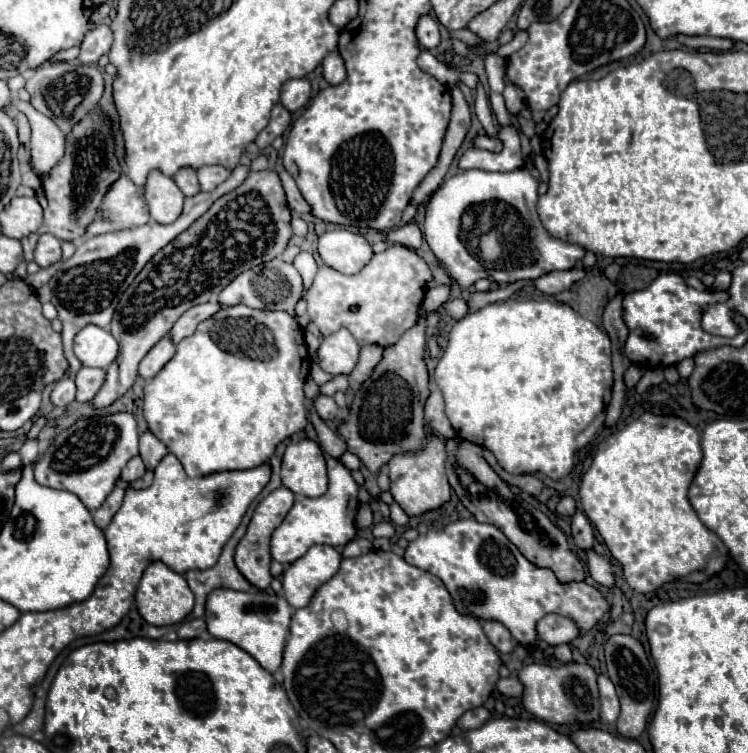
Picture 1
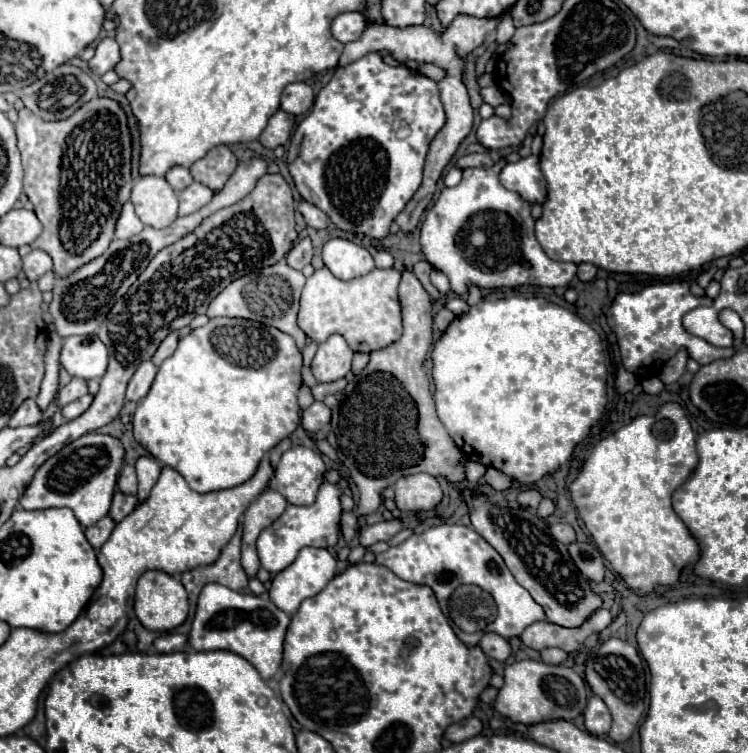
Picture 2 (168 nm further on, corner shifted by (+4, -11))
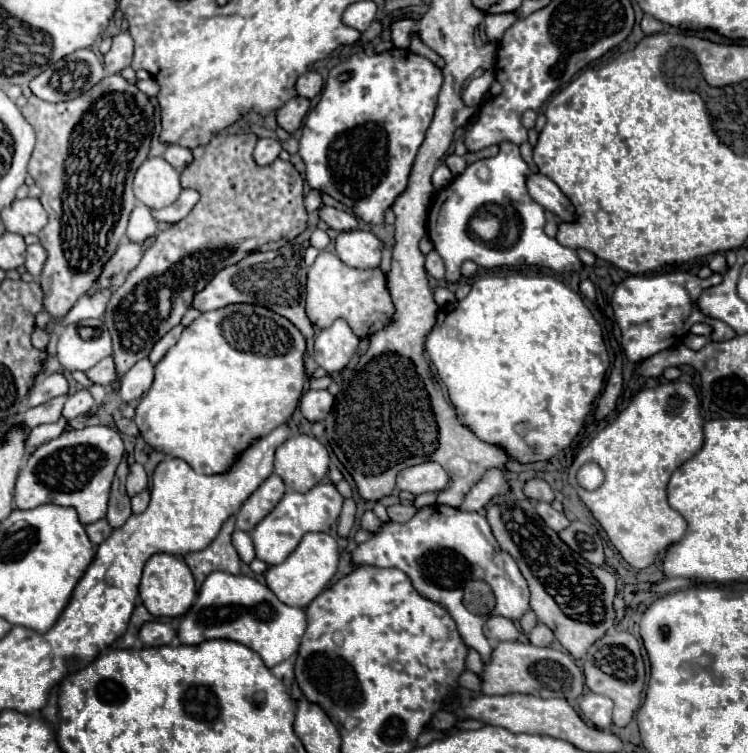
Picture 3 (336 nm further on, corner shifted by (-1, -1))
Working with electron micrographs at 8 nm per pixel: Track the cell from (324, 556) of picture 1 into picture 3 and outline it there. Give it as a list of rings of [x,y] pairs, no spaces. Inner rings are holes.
[[[305,533],[297,549],[279,565],[265,571],[267,587],[277,595],[277,599],[291,607],[307,607],[333,579],[337,571],[337,541],[329,533]]]

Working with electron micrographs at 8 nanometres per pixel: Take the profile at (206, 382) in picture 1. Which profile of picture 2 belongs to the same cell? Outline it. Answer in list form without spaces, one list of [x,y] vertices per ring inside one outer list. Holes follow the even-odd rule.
[[[218,317],[180,339],[178,349],[158,369],[148,395],[132,417],[134,439],[160,463],[176,469],[196,493],[236,487],[248,481],[262,457],[300,425],[298,389],[302,353],[294,339],[276,327],[248,319]]]

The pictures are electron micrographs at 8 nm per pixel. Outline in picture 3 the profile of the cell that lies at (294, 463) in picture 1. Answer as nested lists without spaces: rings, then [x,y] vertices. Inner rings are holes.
[[[311,435],[289,437],[275,451],[275,473],[289,491],[305,493],[327,475],[329,453]]]

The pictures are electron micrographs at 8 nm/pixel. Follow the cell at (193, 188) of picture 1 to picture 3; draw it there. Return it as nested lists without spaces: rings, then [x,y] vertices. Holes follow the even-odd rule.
[[[167,145],[163,157],[175,167],[175,169],[185,169],[185,165],[189,165],[189,161],[193,161],[193,155],[187,147],[181,147],[181,145]]]

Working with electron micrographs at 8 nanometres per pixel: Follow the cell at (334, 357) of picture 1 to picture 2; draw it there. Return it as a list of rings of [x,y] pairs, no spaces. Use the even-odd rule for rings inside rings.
[[[332,335],[328,341],[320,343],[314,359],[312,373],[320,383],[330,383],[346,377],[350,373],[354,351],[348,347],[342,335]]]

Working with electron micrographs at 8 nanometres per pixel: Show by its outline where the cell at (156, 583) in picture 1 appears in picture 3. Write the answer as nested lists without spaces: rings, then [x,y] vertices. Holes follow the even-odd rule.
[[[169,553],[153,555],[143,567],[139,597],[147,607],[147,611],[155,617],[181,617],[197,597],[195,579],[191,575],[191,569],[185,565],[183,557],[169,555]]]

